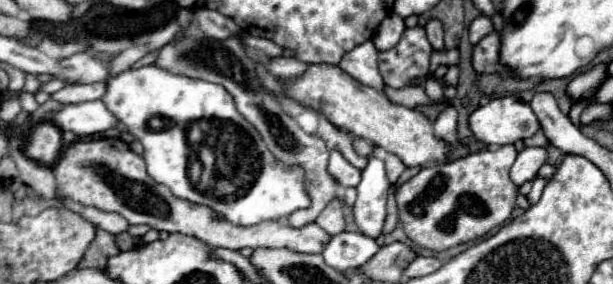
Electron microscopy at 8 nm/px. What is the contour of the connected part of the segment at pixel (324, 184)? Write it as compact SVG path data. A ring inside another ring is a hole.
M232 34L226 40L214 40L214 38L206 38L206 36L202 36L202 38L184 36L178 40L170 40L166 46L160 48L154 66L168 70L172 74L200 78L200 80L208 80L208 82L216 82L216 84L224 86L236 98L236 106L238 106L240 114L244 114L244 118L248 118L248 122L254 124L254 128L260 132L260 136L264 138L268 148L276 154L276 158L280 158L284 164L300 164L306 168L308 194L312 198L312 206L304 208L304 210L296 210L296 214L292 214L288 218L288 224L292 228L304 228L306 224L312 224L320 216L320 212L336 198L338 182L326 170L330 152L328 152L324 140L314 134L304 132L296 124L296 120L282 110L278 96L268 92L260 84L254 62L246 56L244 40L240 34Z

